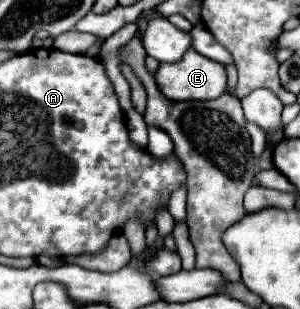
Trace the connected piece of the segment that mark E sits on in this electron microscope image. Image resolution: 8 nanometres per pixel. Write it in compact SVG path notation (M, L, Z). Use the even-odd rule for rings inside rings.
M188 50L188 54L184 54L184 58L176 64L160 64L158 72L156 72L156 84L160 88L160 92L168 98L168 100L214 100L216 96L222 96L226 92L226 68L202 54L198 54L196 50Z

